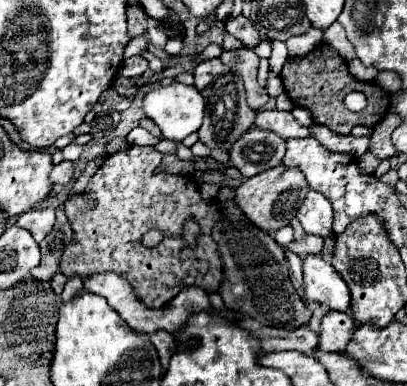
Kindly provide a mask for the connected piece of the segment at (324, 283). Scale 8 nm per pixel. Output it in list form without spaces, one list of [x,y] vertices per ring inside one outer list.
[[[316,254],[306,256],[302,262],[306,298],[326,304],[330,310],[350,312],[350,290],[332,264]]]

